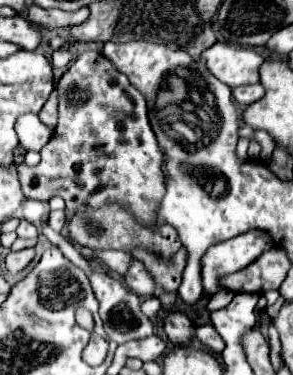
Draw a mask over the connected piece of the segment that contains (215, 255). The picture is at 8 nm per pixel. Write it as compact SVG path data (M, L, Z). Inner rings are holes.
M247 231L241 233L233 239L221 241L213 245L205 255L203 255L203 287L209 295L217 293L221 287L217 283L217 277L225 277L229 273L235 273L249 263L253 263L267 247L273 245L273 239L265 231Z

